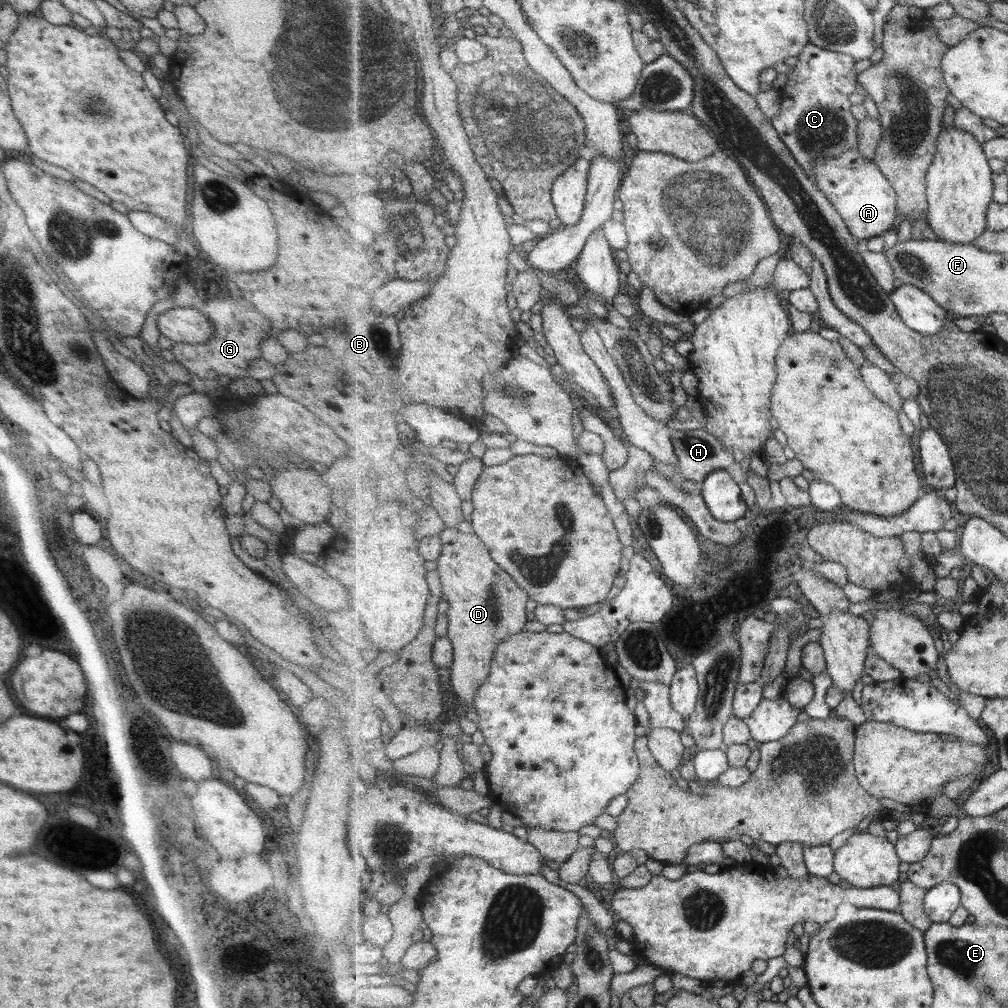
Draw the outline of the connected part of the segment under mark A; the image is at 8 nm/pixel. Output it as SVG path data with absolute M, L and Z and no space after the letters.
M858 147L847 149L831 159L817 159L815 179L856 239L875 238L897 225L898 191L879 166L867 159Z

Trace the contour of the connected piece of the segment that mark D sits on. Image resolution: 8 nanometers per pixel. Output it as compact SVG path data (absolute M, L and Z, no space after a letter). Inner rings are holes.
M456 527L446 528L441 534L439 534L443 542L443 555L437 560L437 569L439 573L440 581L443 587L441 592L441 598L445 600L448 604L448 611L446 612L449 618L449 629L448 638L453 641L454 646L454 661L450 668L450 680L451 686L454 693L457 695L460 705L463 706L463 710L460 712L460 717L465 716L467 708L474 707L474 699L479 688L487 682L489 675L491 674L492 662L494 661L495 653L499 648L499 643L501 641L512 638L515 634L520 634L525 630L525 624L527 624L527 601L530 600L530 595L527 594L522 587L518 586L518 583L505 571L495 560L491 557L490 550L487 549L486 543L483 539L479 538L479 535L475 534L473 531L469 533L463 533L456 529Z

